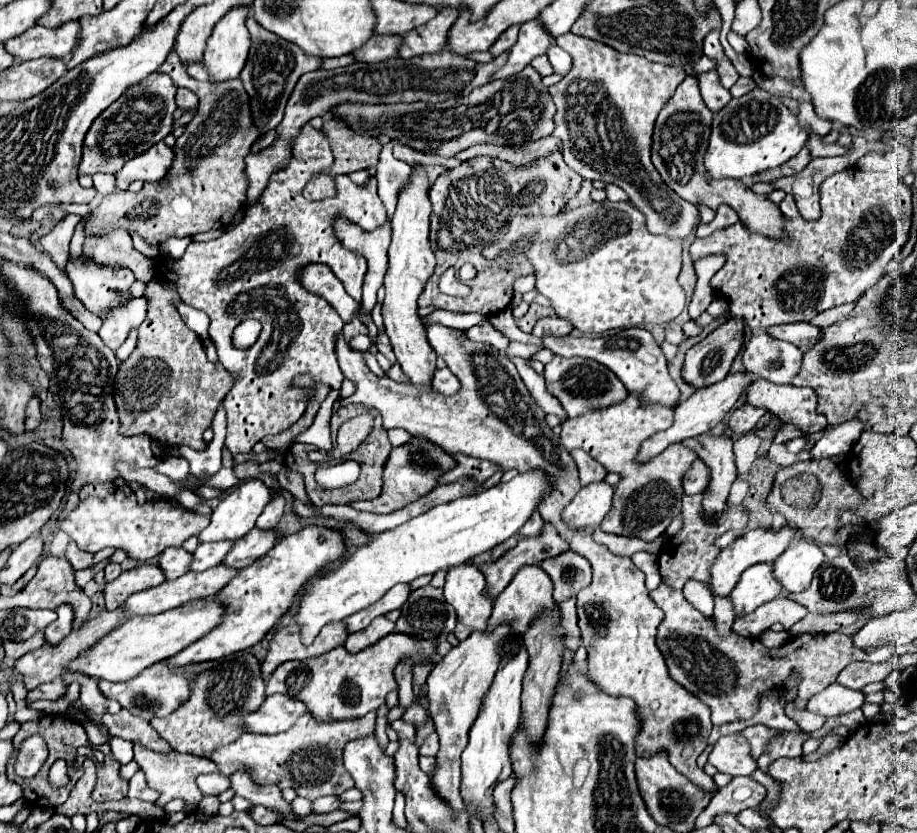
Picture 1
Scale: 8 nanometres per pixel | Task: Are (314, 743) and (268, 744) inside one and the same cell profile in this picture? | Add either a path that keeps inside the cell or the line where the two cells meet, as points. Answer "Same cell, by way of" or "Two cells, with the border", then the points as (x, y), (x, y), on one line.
Same cell, by way of (291, 746)

